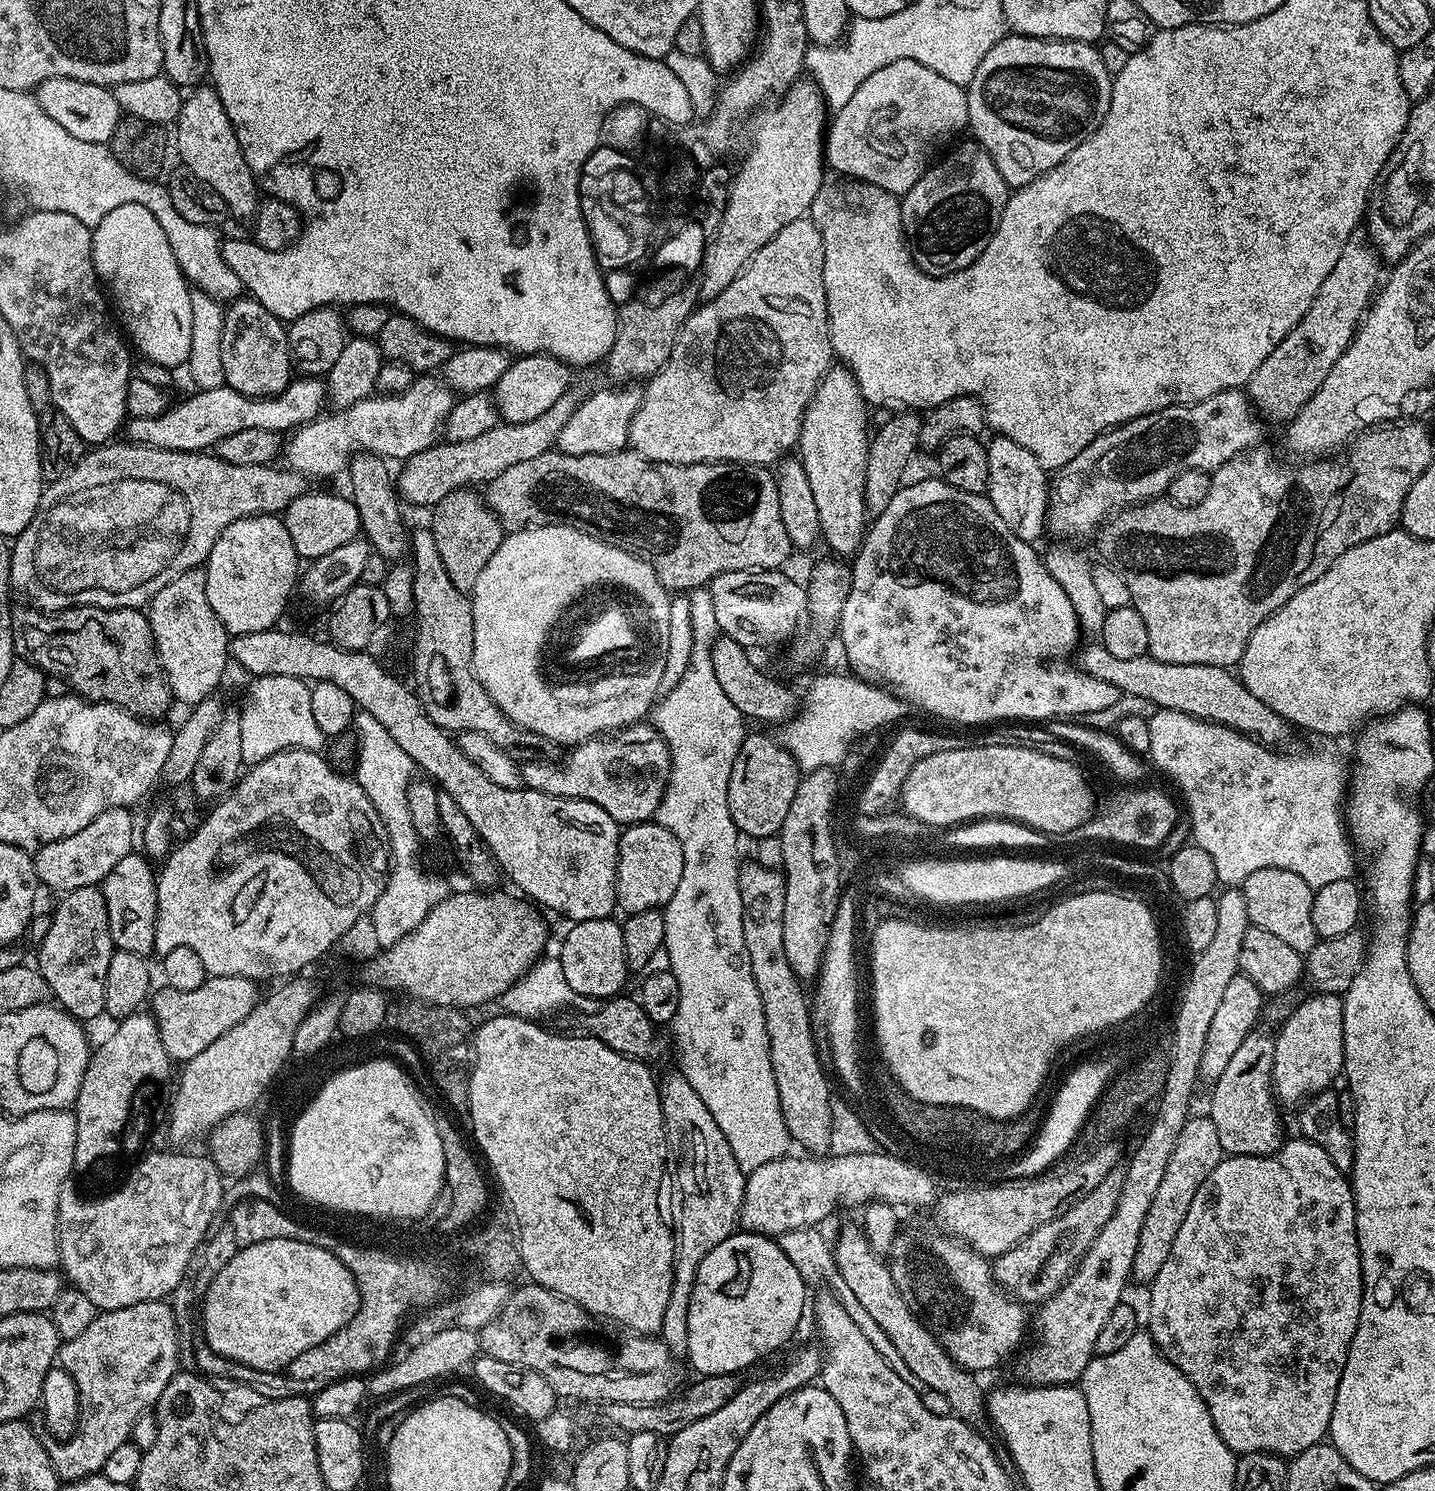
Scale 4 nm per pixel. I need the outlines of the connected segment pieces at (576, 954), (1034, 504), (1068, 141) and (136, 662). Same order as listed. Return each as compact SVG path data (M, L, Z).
M615 919L577 920L564 936L560 944L558 959L566 973L566 982L578 994L598 998L601 1002L621 995L625 991L624 983L630 978L626 949L623 945L623 930Z
M996 434L987 441L990 478L988 479L988 501L998 510L998 515L1018 538L1036 542L1040 535L1045 535L1048 522L1048 486L1050 476L1046 469L1026 450L1010 438Z
M1005 34L990 50L990 54L986 54L986 58L982 58L982 63L978 65L974 78L966 85L968 93L968 128L970 132L976 135L973 136L975 143L983 146L990 154L990 158L994 158L994 166L998 166L998 174L1002 174L1002 178L1008 184L1009 189L1021 188L1030 182L1034 182L1054 166L1061 164L1066 158L1066 154L1070 154L1070 150L1074 150L1074 146L1078 146L1083 140L1090 138L1090 134L1094 134L1094 130L1098 130L1102 118L1106 118L1106 114L1110 110L1112 78L1106 70L1106 66L1102 66L1100 49L1096 44L1087 44L1077 40L1043 40L1033 36Z
M31 606L13 607L12 629L16 655L30 661L35 668L49 677L57 676L69 684L75 695L85 700L101 700L104 704L117 704L141 720L160 722L168 707L174 704L172 688L164 677L156 643L147 615L139 608L65 608L63 612L46 612Z

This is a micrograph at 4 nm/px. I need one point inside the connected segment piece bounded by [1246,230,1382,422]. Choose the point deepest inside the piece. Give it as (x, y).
(1288, 379)

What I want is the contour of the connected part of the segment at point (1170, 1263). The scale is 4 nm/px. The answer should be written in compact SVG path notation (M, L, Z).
M1303 1138L1295 1139L1285 1139L1282 1147L1273 1156L1228 1156L1221 1158L1218 1166L1214 1166L1214 1170L1209 1174L1207 1185L1200 1188L1198 1194L1194 1194L1194 1202L1190 1202L1190 1210L1186 1210L1186 1219L1182 1222L1182 1227L1178 1229L1178 1234L1174 1238L1174 1246L1170 1246L1170 1254L1167 1256L1166 1262L1162 1262L1162 1270L1158 1270L1158 1274L1152 1279L1152 1283L1147 1289L1149 1292L1146 1331L1152 1336L1152 1341L1156 1343L1161 1354L1170 1362L1174 1362L1174 1366L1178 1366L1178 1370L1182 1370L1182 1374L1186 1374L1190 1378L1190 1382L1196 1387L1198 1394L1202 1394L1202 1398L1210 1410L1210 1418L1214 1418L1214 1430L1218 1430L1222 1442L1226 1442L1226 1446L1231 1452L1237 1454L1272 1452L1276 1456L1291 1458L1297 1456L1302 1450L1321 1443L1328 1436L1330 1418L1334 1414L1334 1398L1338 1394L1338 1382L1342 1378L1342 1370L1346 1366L1346 1358L1350 1350L1350 1342L1354 1338L1354 1330L1358 1330L1358 1322L1360 1321L1362 1298L1364 1297L1364 1279L1360 1265L1360 1247L1356 1233L1356 1200L1352 1196L1352 1185L1349 1177L1340 1172L1338 1166L1334 1166L1334 1162L1330 1162L1330 1157L1324 1153L1322 1146L1314 1146L1314 1142Z

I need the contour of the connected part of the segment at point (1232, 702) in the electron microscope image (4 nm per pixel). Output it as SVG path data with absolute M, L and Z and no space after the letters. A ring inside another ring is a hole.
M1101 642L1086 644L1075 653L1076 667L1090 674L1090 678L1110 682L1110 686L1114 686L1121 694L1138 695L1149 705L1156 704L1152 706L1157 709L1169 708L1182 714L1190 714L1199 720L1225 724L1226 727L1273 750L1283 749L1283 744L1291 738L1292 732L1294 733L1293 725L1274 710L1270 710L1266 702L1254 698L1254 694L1250 694L1250 690L1246 690L1246 686L1240 681L1239 675L1233 674L1227 668L1178 666L1170 662L1158 662L1147 654L1131 659L1119 659L1110 654Z

